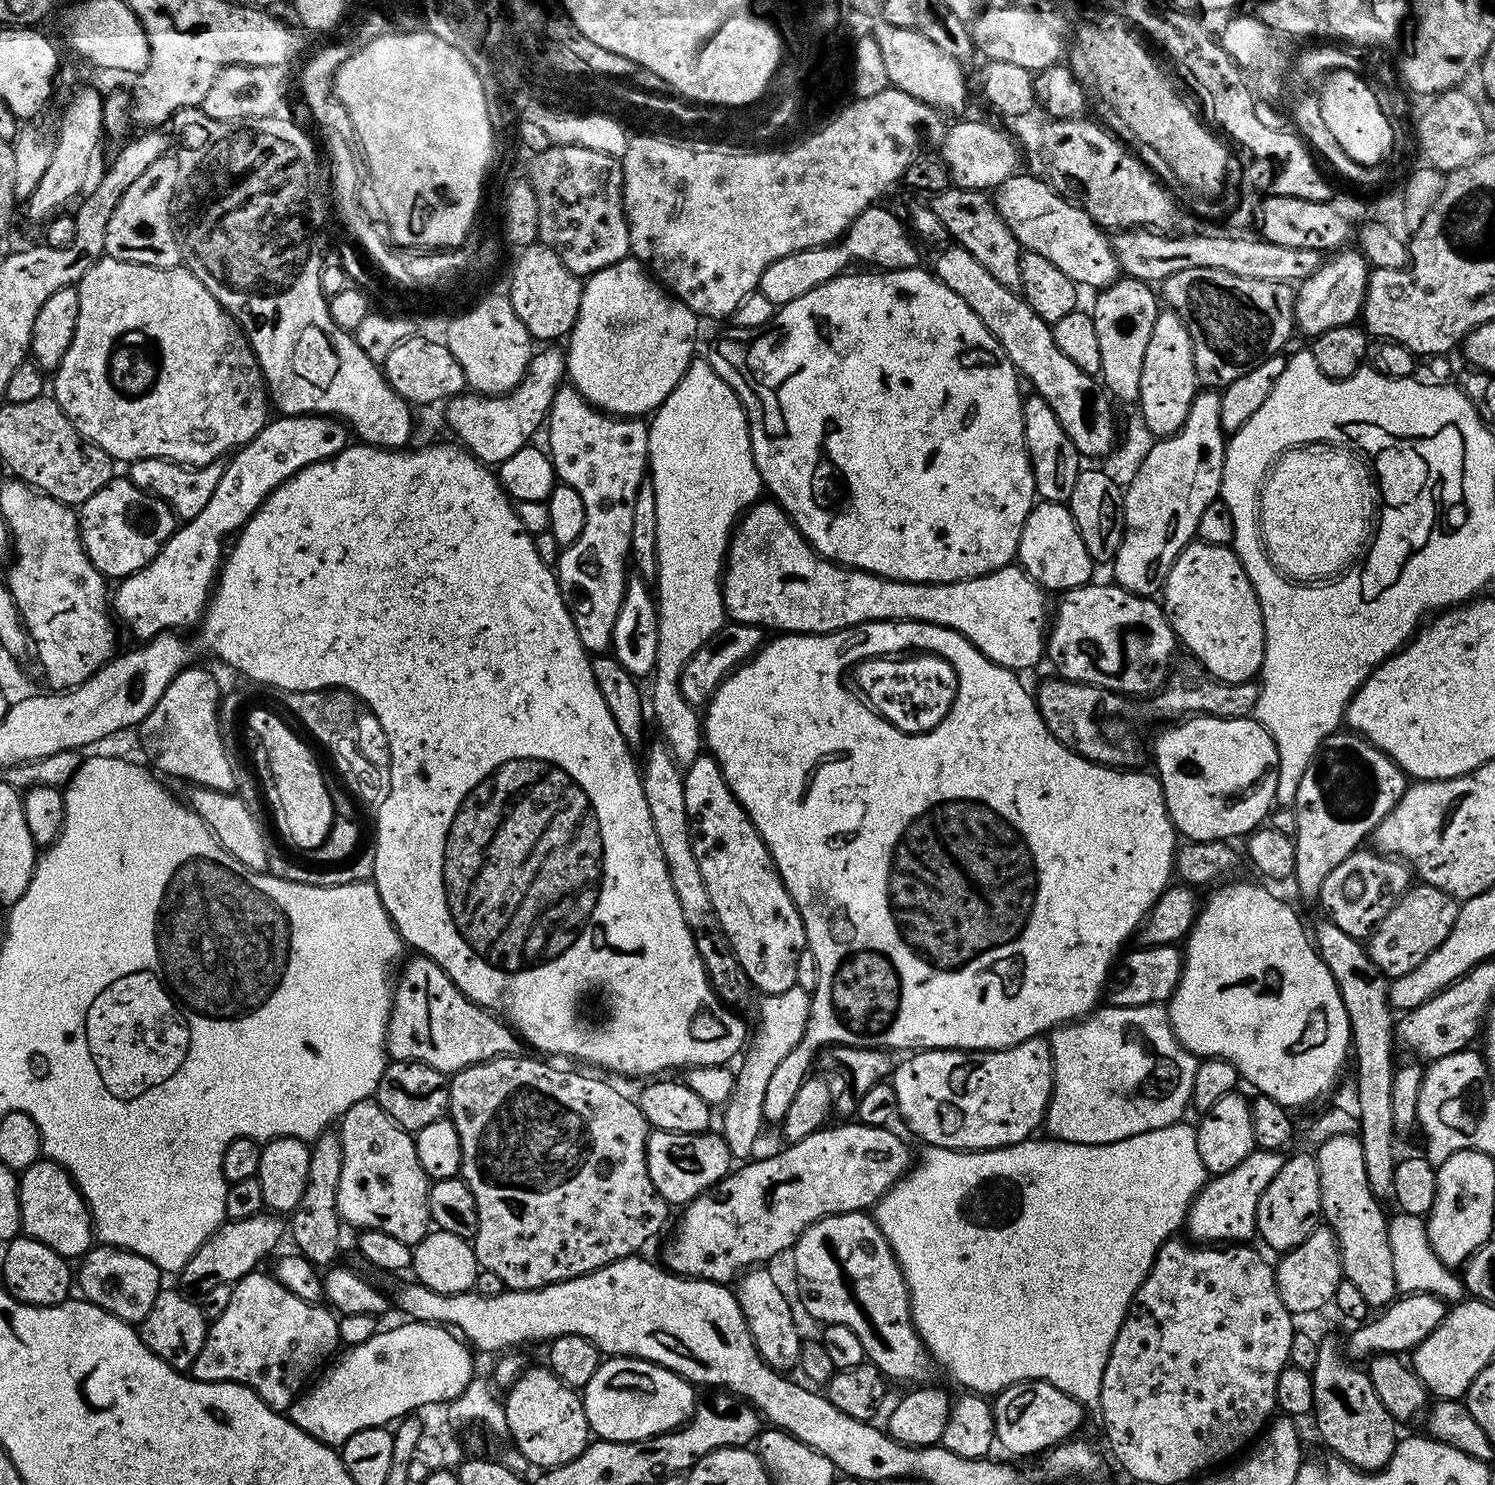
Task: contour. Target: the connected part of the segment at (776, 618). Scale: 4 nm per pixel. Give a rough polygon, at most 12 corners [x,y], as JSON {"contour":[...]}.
{"contour":[[768,498],[733,527],[729,621],[780,634],[913,620],[1003,668],[1046,656],[1015,563],[949,584],[817,554]]}

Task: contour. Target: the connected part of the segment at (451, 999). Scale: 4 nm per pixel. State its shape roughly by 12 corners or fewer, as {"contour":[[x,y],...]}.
{"contour":[[428,956],[403,961],[386,1052],[442,1073],[522,1041]]}

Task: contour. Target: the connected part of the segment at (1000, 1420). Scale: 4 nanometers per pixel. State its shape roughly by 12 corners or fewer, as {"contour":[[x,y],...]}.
{"contour":[[1041,1380],[991,1401],[996,1444],[1036,1456],[1075,1437],[1085,1405]]}

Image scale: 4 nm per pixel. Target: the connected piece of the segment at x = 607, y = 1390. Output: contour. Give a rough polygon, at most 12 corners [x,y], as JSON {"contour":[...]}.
{"contour":[[608,1358],[582,1389],[601,1440],[662,1436],[697,1389],[669,1368]]}

